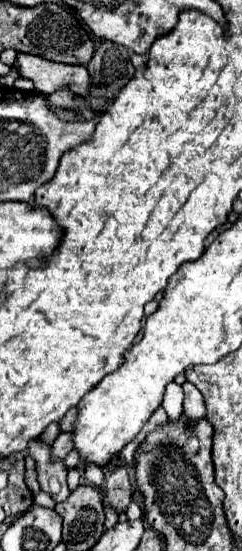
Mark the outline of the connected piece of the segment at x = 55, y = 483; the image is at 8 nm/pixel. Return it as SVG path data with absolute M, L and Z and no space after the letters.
M41 438L31 440L27 454L35 460L37 480L41 490L47 492L55 502L63 502L69 496L67 488L67 468L63 460L55 460L51 454L51 444L43 442Z

